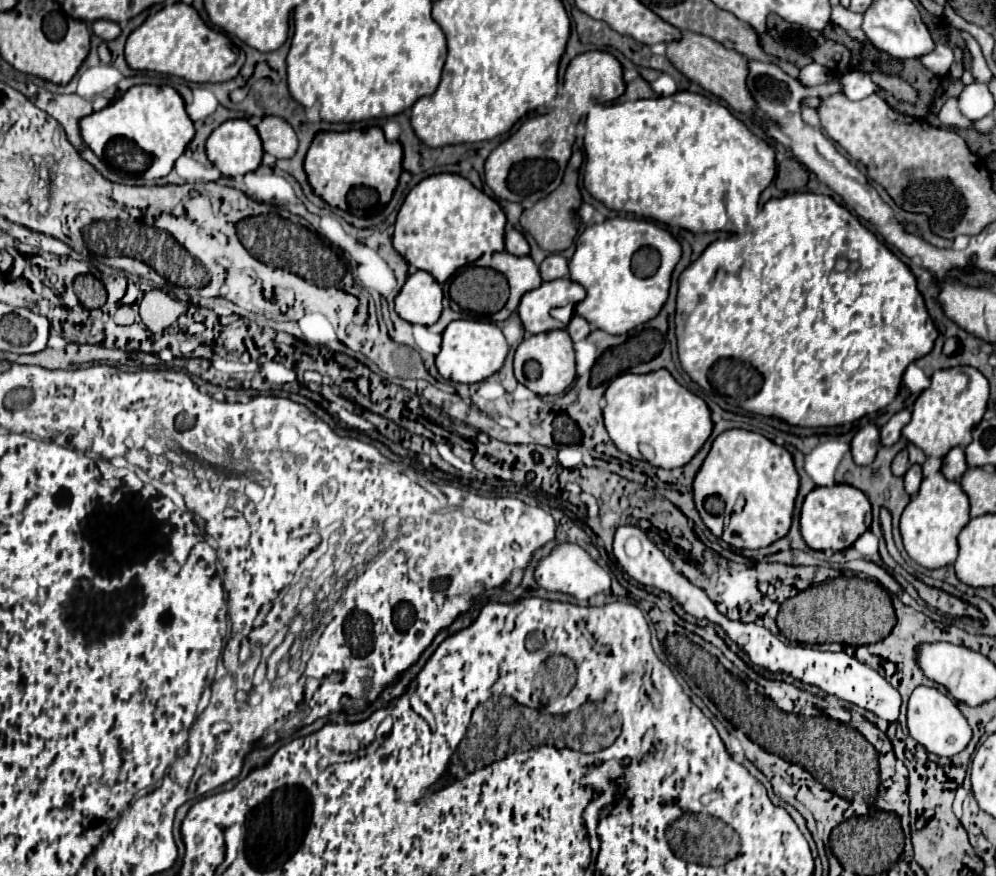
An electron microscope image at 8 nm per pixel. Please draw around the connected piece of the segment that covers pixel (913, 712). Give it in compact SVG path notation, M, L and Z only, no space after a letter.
M917 686L913 690L907 704L907 726L909 726L909 734L919 744L923 744L929 752L947 758L965 750L965 746L973 736L971 726L967 724L965 716L959 712L955 702L949 696L941 694L937 688L927 688L927 686Z

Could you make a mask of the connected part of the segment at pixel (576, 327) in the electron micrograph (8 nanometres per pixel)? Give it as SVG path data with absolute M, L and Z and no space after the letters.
M575 314L575 316L571 318L569 326L567 326L567 332L569 332L569 336L573 338L573 342L577 342L577 340L587 338L587 334L591 332L591 328L589 328L589 322L587 322L585 318L581 318L579 314Z

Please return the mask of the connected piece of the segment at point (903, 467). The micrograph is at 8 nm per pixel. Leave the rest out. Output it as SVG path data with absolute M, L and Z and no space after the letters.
M905 448L905 450L901 450L901 452L895 456L891 470L893 470L895 476L903 476L903 474L907 472L907 468L909 468L909 458L907 458L907 448Z

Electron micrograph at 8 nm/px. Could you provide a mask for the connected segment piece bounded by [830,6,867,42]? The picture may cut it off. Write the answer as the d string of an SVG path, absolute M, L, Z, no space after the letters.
M835 6L835 8L832 8L830 20L831 23L843 28L853 40L859 40L859 42L865 42L867 40L865 32L861 28L863 14L855 14L855 12L847 10L847 8Z

